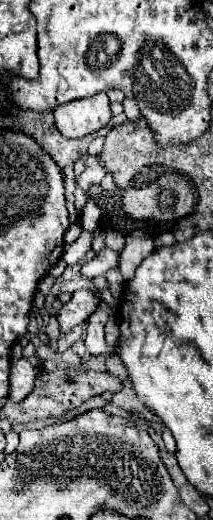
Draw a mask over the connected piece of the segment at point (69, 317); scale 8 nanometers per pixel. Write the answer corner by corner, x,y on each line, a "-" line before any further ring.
77,290
67,304
61,306
61,310
55,314
57,326
63,334
69,334
77,324
87,322
91,312
101,302
99,294
93,294
89,290

